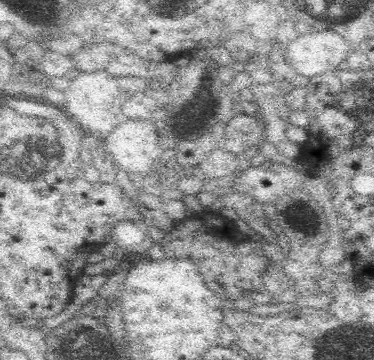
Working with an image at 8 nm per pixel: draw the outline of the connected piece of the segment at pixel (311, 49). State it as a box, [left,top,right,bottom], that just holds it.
[286,30,354,77]

